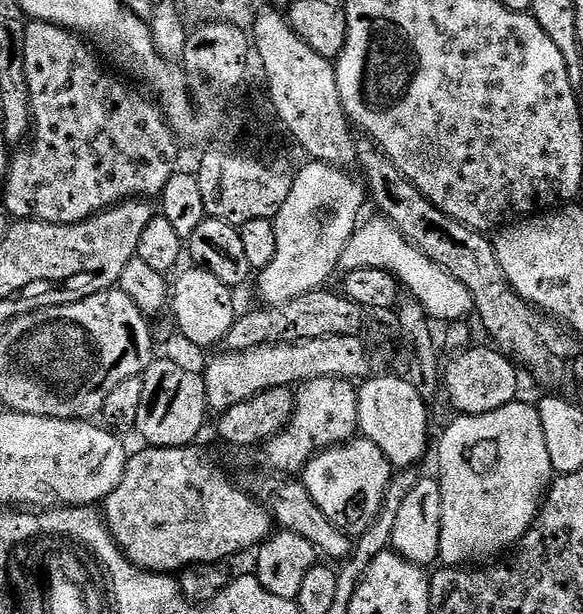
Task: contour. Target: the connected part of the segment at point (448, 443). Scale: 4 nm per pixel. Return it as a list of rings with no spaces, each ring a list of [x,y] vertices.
[[[515,400],[503,408],[495,408],[495,412],[454,417],[454,422],[442,432],[441,443],[438,446],[436,443],[435,454],[437,450],[437,466],[441,469],[441,474],[439,473],[441,503],[443,504],[443,520],[441,521],[441,531],[439,532],[439,552],[441,553],[439,562],[442,567],[473,568],[478,564],[492,563],[498,556],[504,555],[506,551],[516,546],[523,535],[531,528],[533,521],[537,519],[537,512],[540,510],[541,503],[544,502],[545,496],[549,492],[555,475],[553,465],[551,464],[551,455],[547,452],[547,439],[543,437],[543,420],[539,420],[539,412],[532,401],[530,403],[521,401]]]

